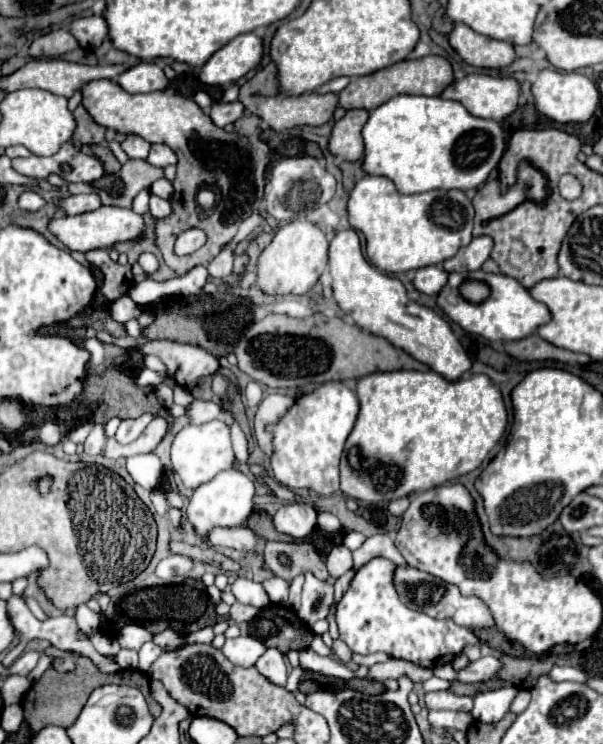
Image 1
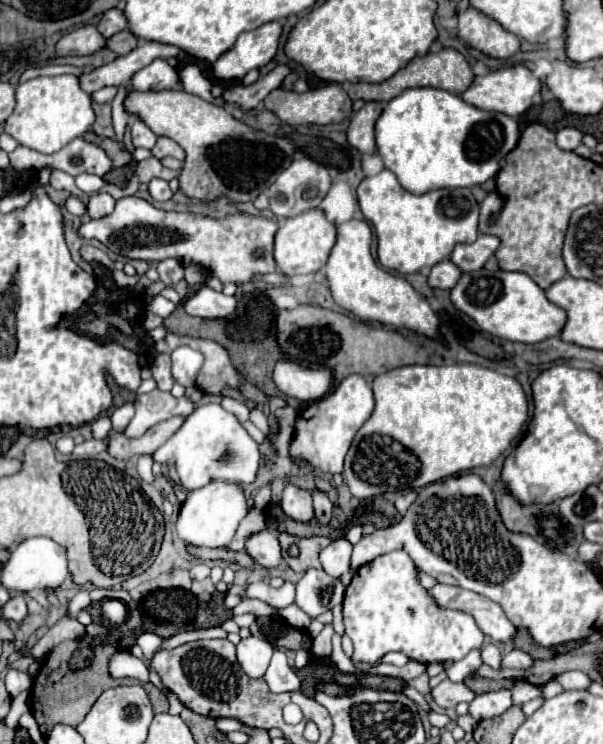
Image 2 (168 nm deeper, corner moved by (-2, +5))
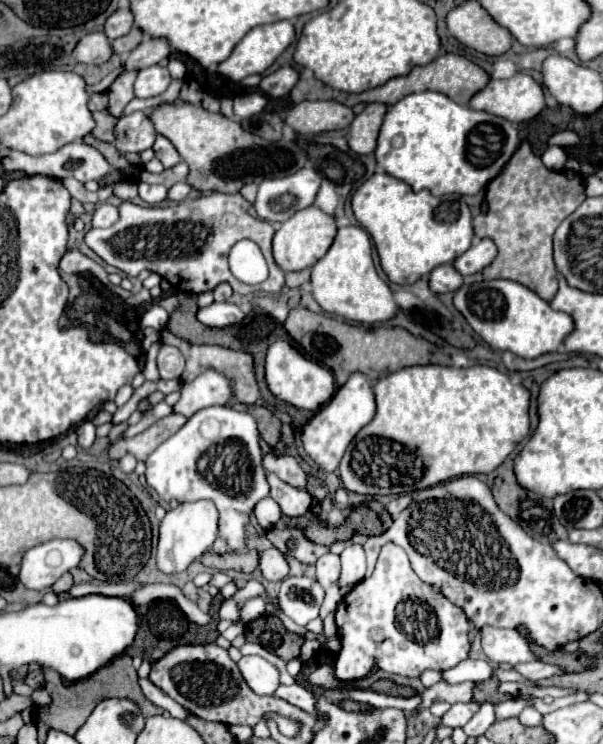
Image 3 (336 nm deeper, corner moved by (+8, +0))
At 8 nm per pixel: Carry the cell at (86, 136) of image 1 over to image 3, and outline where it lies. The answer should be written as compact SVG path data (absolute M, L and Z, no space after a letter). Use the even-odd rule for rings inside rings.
M108 110L94 112L94 118L96 118L96 130L92 132L94 138L104 140L104 142L114 142L114 126L118 118L114 118Z

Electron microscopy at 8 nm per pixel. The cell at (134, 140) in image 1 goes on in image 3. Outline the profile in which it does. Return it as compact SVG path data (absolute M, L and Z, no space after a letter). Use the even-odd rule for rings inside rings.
M134 112L128 116L122 116L116 124L116 142L114 146L126 154L126 152L142 152L146 148L152 148L156 140L156 130L150 120L148 112Z

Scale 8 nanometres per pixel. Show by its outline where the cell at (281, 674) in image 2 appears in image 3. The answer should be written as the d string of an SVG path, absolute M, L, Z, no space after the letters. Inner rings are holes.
M300 684L280 686L280 690L276 690L276 696L286 700L286 702L290 702L290 704L294 704L294 706L298 706L298 708L302 708L308 714L318 716L318 708L316 708L318 698L310 690L306 690L304 686L300 686Z

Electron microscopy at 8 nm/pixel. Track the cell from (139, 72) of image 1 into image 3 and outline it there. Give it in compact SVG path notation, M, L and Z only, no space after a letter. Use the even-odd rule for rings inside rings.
M150 66L138 72L138 78L134 82L134 94L136 98L152 98L162 94L170 84L170 72L162 66Z

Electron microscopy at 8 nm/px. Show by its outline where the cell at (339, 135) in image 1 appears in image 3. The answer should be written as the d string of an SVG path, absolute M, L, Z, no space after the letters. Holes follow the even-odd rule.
M368 104L352 122L348 128L348 146L356 154L370 154L376 148L378 132L384 120L384 114L388 112L386 104Z

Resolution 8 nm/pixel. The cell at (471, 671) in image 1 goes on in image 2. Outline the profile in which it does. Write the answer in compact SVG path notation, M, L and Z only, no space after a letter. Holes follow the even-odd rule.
M512 649L510 653L502 655L500 669L528 669L532 665L532 657L520 649Z

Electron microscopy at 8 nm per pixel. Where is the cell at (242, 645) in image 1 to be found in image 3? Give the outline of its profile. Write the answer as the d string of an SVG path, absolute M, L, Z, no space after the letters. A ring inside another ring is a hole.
M244 656L238 662L238 668L246 680L246 684L262 696L272 696L280 686L280 670L264 660L262 656Z

